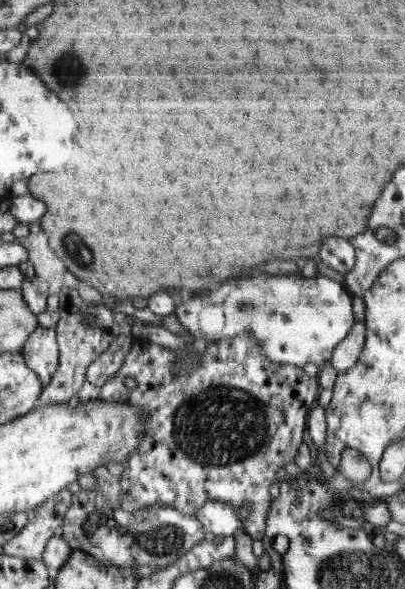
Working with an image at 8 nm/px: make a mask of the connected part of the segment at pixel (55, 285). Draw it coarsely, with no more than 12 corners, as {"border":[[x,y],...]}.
{"border":[[41,220],[26,236],[28,262],[38,281],[57,294],[68,269],[48,244]]}

